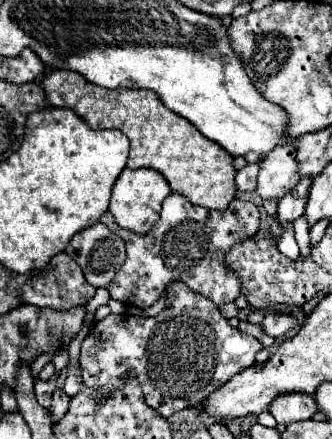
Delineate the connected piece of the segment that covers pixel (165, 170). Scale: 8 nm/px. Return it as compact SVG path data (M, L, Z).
M52 70L44 74L42 88L52 106L76 112L92 130L116 128L124 132L130 140L128 168L158 170L170 182L172 192L178 192L192 204L208 210L224 210L234 200L236 170L232 166L232 156L218 144L212 144L212 140L200 136L200 132L196 132L196 128L192 128L180 114L164 108L154 92L102 88L68 70Z

